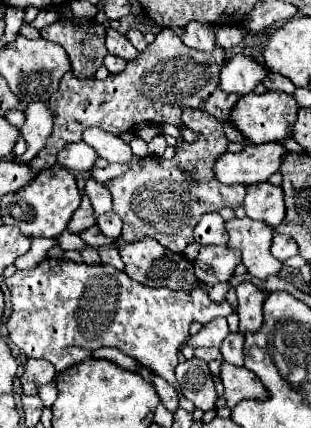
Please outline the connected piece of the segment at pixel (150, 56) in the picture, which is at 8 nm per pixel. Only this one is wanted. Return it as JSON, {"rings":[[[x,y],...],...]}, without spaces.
{"rings":[[[163,29],[155,37],[155,41],[145,47],[145,51],[137,53],[137,57],[127,63],[121,73],[109,75],[105,81],[79,79],[73,73],[65,73],[59,91],[55,91],[47,101],[55,123],[53,133],[47,139],[45,149],[41,149],[39,155],[31,161],[31,167],[35,171],[51,169],[57,161],[57,153],[65,145],[81,141],[83,131],[89,127],[99,127],[113,135],[133,131],[141,123],[171,123],[181,127],[181,111],[185,105],[207,111],[209,115],[217,117],[229,141],[245,143],[241,131],[237,131],[237,127],[229,121],[231,109],[241,97],[237,97],[235,93],[225,93],[219,85],[219,71],[223,63],[225,49],[221,49],[219,45],[215,45],[211,53],[197,51],[187,47],[173,29]]]}

